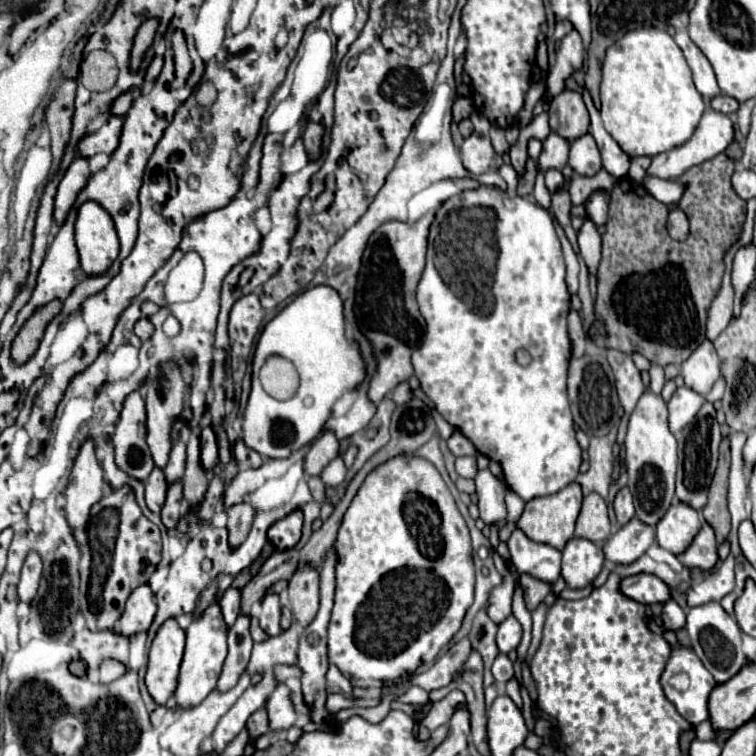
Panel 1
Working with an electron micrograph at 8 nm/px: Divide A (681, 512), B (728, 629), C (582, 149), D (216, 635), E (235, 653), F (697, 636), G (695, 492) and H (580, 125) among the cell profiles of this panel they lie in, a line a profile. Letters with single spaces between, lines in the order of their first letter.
A
B F
C
D
E
G
H

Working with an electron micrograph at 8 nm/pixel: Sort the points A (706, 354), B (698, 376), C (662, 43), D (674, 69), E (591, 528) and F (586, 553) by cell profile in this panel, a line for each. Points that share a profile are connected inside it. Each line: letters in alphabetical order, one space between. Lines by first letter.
A B
C D
E
F

